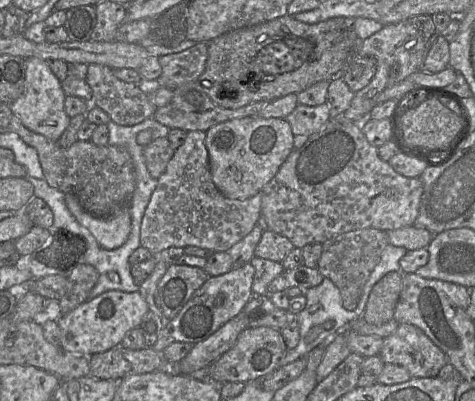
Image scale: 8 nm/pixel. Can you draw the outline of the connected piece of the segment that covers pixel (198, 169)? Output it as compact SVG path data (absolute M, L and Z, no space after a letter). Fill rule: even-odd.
M203 131L187 132L184 143L174 151L166 170L157 180L140 226L141 246L150 250L152 254L159 254L170 247L184 248L186 246L197 246L214 252L227 252L257 225L261 215L261 192L246 200L231 200L224 197L211 178L205 137L206 133Z

